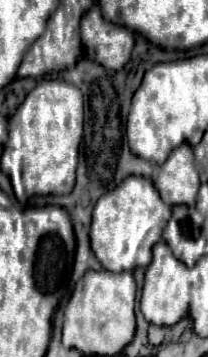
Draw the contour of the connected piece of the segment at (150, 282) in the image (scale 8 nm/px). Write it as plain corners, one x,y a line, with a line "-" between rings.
161,239
155,247
153,247
153,261
147,267
145,273
145,285
143,285
143,293
141,293
141,313
145,315
145,319
149,323
155,325
175,325
177,321
181,321
187,315
189,309
189,289
191,289
191,275
189,269
173,257
169,245
165,245
165,241

